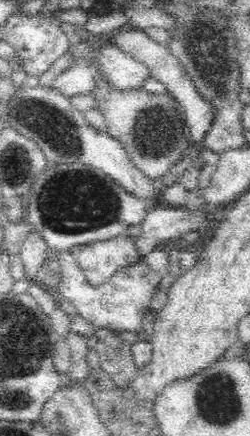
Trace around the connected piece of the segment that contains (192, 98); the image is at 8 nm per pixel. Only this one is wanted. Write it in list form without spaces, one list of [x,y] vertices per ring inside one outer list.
[[[122,27],[116,29],[116,34],[111,38],[111,43],[120,51],[131,55],[137,61],[143,62],[151,71],[152,77],[155,77],[166,87],[168,94],[175,100],[176,106],[183,114],[184,124],[188,127],[190,139],[198,145],[203,144],[205,133],[208,131],[213,115],[209,103],[201,99],[200,94],[193,88],[192,81],[182,72],[180,64],[176,58],[164,46],[158,44],[154,39],[141,30],[134,27]]]

